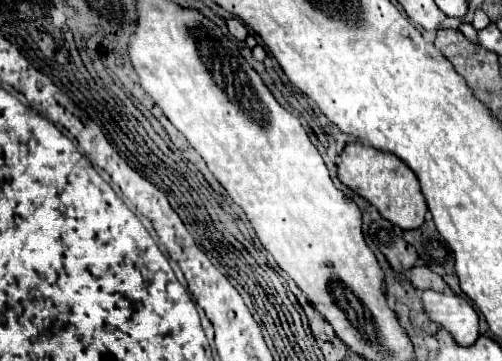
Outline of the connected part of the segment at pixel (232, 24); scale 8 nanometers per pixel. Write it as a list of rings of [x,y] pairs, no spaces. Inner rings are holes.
[[[230,17],[230,19],[226,19],[226,25],[228,25],[230,35],[234,35],[234,37],[236,37],[236,39],[240,39],[240,41],[244,41],[244,39],[246,39],[248,29],[246,29],[246,25],[244,25],[240,19]]]

